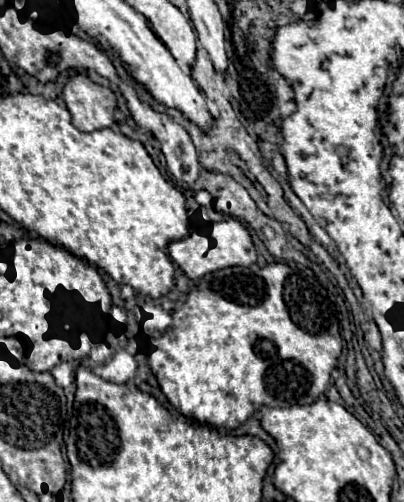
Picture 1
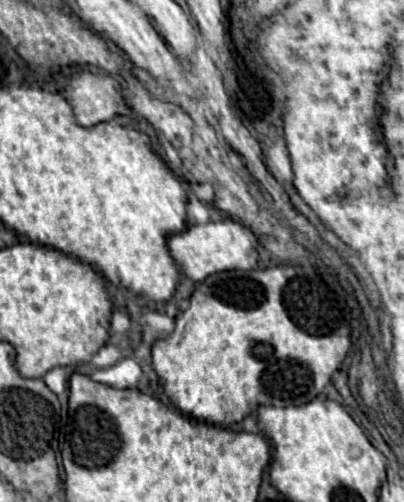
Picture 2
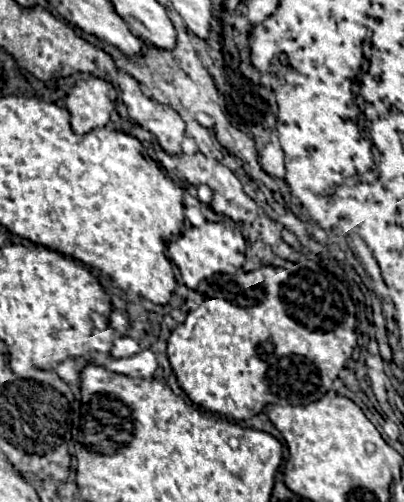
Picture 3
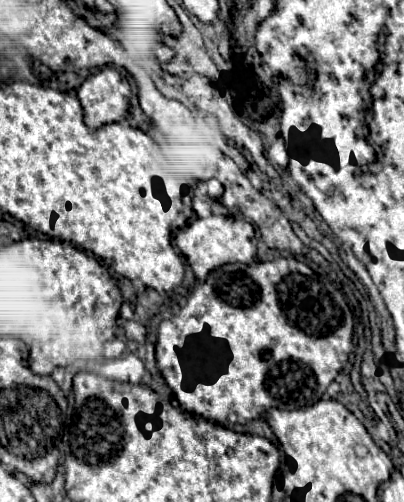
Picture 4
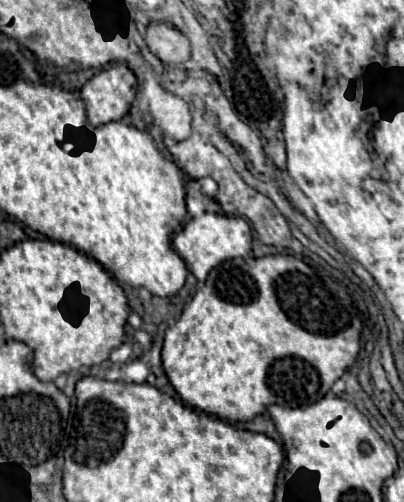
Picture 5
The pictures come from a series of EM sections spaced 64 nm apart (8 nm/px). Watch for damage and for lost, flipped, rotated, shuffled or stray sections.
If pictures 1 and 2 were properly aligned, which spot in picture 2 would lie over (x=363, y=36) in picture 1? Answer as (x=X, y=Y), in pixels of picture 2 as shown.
(x=359, y=31)

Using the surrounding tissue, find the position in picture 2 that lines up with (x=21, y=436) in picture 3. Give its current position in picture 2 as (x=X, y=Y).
(x=8, y=442)

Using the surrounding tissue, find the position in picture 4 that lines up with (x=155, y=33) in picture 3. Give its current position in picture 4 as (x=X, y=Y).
(x=167, y=33)

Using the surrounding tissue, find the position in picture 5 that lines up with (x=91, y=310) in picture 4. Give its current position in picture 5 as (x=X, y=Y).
(x=97, y=318)

